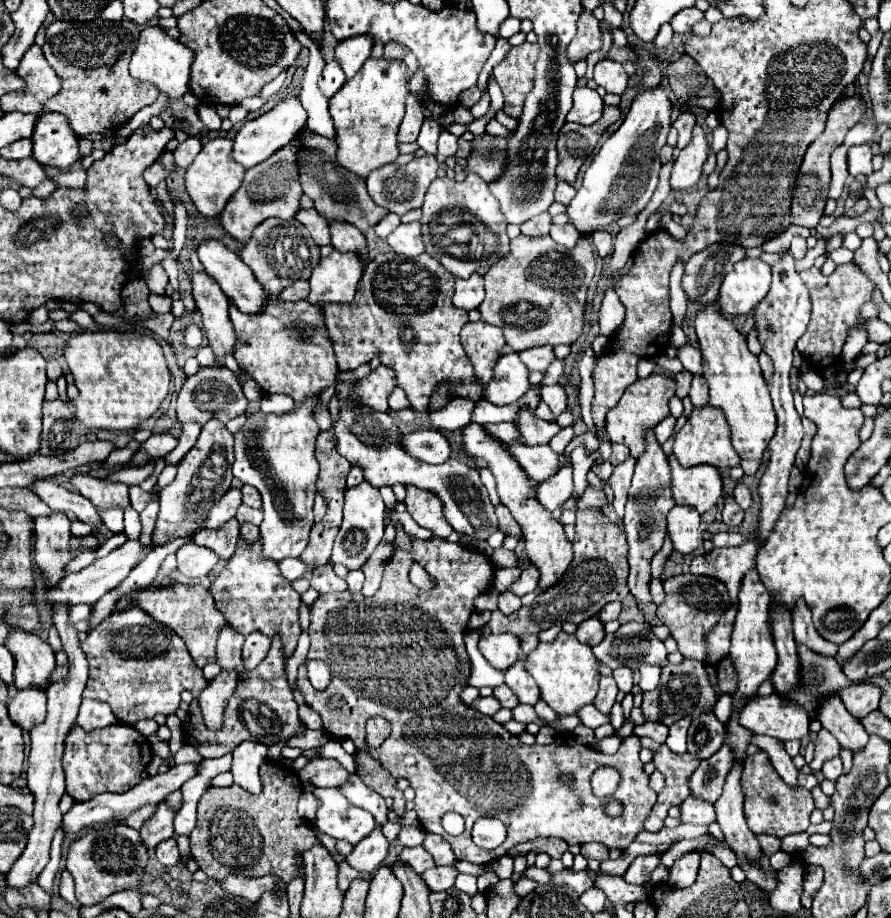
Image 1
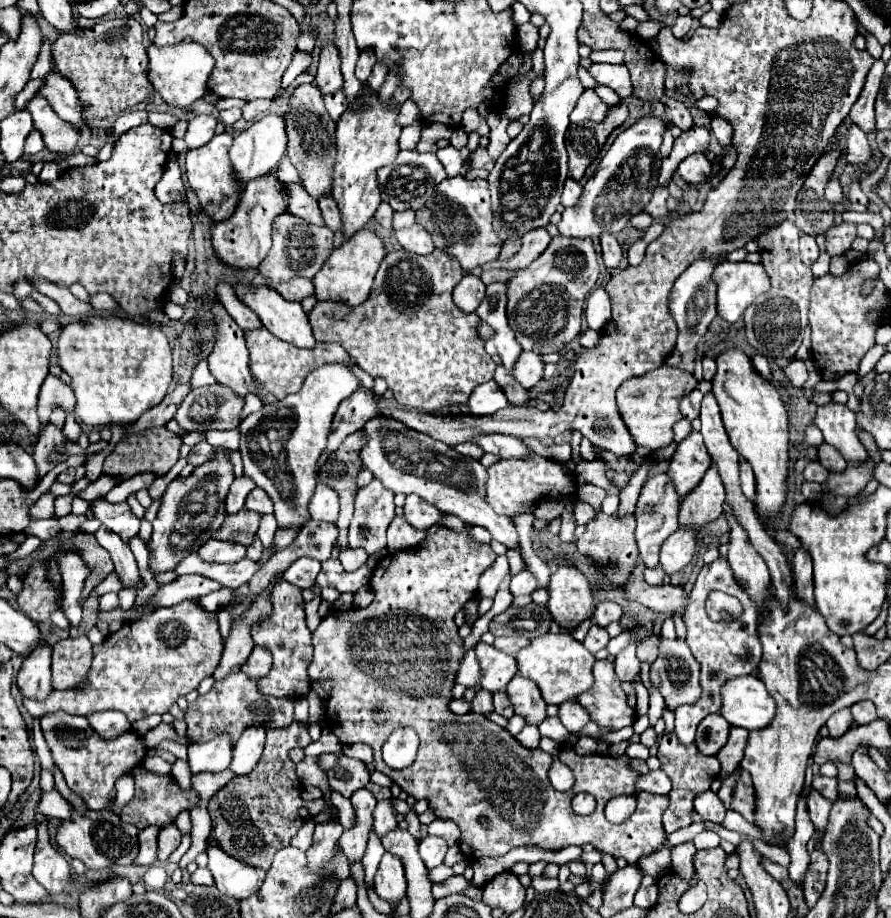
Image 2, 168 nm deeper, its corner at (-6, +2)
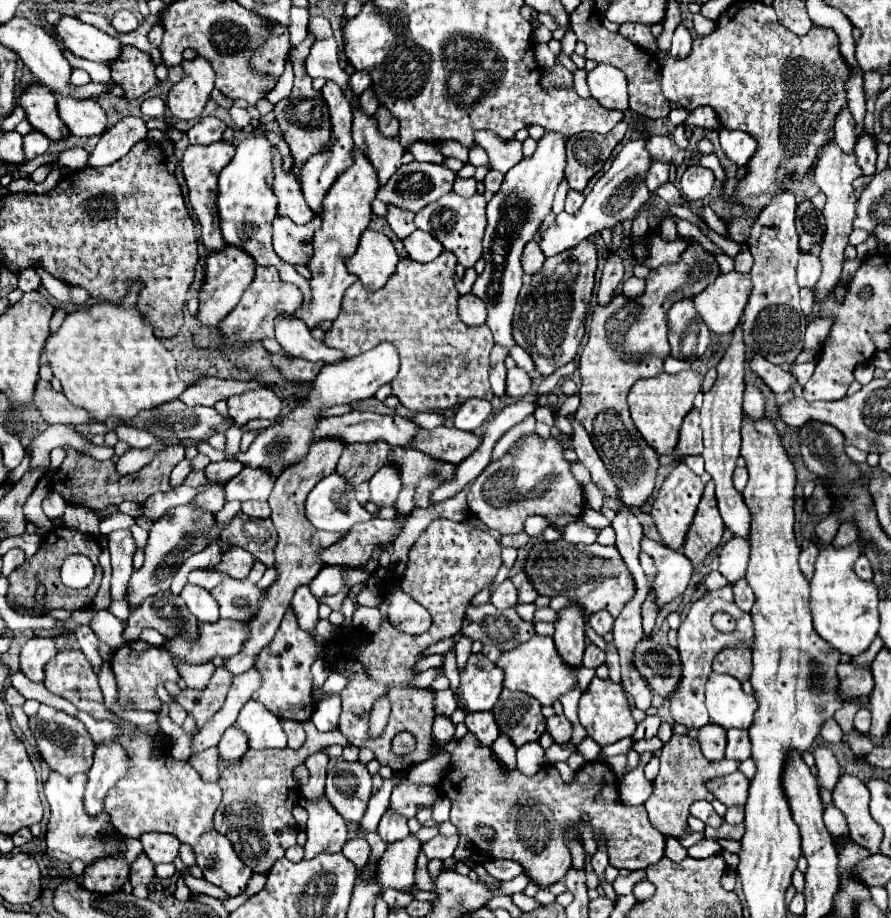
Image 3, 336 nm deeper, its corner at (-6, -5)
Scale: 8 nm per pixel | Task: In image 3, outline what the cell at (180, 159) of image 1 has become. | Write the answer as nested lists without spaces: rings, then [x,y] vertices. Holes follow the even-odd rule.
[[[203,117],[187,131],[187,137],[193,145],[211,145],[211,143],[221,141],[225,129],[227,129],[227,123],[223,123],[221,119]]]

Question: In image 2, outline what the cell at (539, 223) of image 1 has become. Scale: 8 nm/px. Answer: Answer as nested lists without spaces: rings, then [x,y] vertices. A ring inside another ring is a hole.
[[[535,228],[535,230],[527,232],[521,240],[523,240],[521,250],[509,262],[501,262],[497,259],[484,264],[482,266],[483,269],[515,270],[515,268],[523,268],[523,266],[527,266],[531,260],[535,260],[547,248],[547,244],[551,242],[551,236],[549,236],[549,232],[545,228]]]

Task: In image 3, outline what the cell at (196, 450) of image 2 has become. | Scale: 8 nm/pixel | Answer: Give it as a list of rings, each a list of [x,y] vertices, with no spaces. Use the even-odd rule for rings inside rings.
[[[221,461],[221,463],[211,463],[205,469],[205,475],[213,481],[231,481],[233,477],[237,477],[241,473],[245,465],[239,461]]]

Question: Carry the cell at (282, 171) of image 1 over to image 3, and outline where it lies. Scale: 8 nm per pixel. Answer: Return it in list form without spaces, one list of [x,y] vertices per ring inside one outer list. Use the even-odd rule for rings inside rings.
[[[225,247],[225,251],[221,253],[211,253],[207,257],[205,281],[199,293],[199,301],[201,301],[199,311],[195,315],[199,323],[205,327],[215,327],[239,303],[243,291],[253,281],[253,275],[255,275],[255,261],[251,261],[251,257],[247,257],[245,253],[239,253],[239,249]]]

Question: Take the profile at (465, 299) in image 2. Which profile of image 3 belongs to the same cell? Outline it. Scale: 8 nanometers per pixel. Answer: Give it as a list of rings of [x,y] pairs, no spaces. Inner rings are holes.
[[[469,293],[469,295],[463,295],[459,299],[459,317],[461,317],[461,321],[465,325],[479,327],[487,319],[487,309],[485,309],[485,305],[483,305],[483,301],[479,297]]]

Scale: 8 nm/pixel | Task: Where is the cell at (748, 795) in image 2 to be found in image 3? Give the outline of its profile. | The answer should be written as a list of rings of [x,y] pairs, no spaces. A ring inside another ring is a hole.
[[[741,771],[723,775],[723,777],[713,777],[711,781],[707,781],[707,791],[713,793],[727,807],[745,805],[747,789],[749,789],[749,781]]]

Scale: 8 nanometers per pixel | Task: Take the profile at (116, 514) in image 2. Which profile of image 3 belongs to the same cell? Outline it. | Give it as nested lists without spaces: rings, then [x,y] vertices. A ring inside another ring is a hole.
[[[131,531],[109,533],[109,553],[111,553],[111,601],[125,599],[127,583],[133,573],[133,553],[135,539]]]

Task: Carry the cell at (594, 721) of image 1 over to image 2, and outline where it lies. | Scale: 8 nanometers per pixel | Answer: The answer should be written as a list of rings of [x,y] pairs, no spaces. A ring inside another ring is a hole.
[[[563,702],[559,706],[559,718],[563,726],[573,734],[591,722],[591,714],[579,702]]]

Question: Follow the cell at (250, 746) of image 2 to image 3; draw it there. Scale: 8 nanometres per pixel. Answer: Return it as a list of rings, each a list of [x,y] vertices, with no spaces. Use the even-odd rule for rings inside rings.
[[[247,701],[239,713],[237,725],[247,733],[251,749],[265,749],[269,745],[287,745],[281,719],[275,717],[267,707],[257,701]]]

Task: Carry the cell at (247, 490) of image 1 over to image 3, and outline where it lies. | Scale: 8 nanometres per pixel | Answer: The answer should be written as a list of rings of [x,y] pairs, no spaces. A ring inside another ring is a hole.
[[[245,501],[243,507],[241,507],[241,511],[243,511],[245,515],[257,517],[257,519],[265,519],[265,517],[269,517],[269,513],[271,513],[267,501]]]

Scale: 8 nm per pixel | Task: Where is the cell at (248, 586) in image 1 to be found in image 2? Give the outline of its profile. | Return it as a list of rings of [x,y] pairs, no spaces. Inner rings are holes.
[[[277,578],[271,588],[271,614],[259,622],[259,626],[251,626],[251,636],[255,644],[263,644],[273,654],[273,666],[265,678],[259,680],[259,688],[269,696],[285,696],[285,698],[301,698],[307,694],[311,680],[307,676],[307,666],[313,658],[311,632],[305,626],[305,610],[301,590],[289,584],[285,578]]]

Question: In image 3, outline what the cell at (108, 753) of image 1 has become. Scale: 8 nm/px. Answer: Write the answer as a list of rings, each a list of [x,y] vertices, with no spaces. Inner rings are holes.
[[[41,705],[37,715],[29,717],[29,729],[35,735],[39,755],[53,771],[63,773],[65,777],[71,777],[75,773],[87,773],[87,769],[91,769],[91,757],[95,751],[95,743],[91,741],[91,737],[87,737],[87,729],[79,719],[69,717],[67,713],[57,711],[49,705]]]

